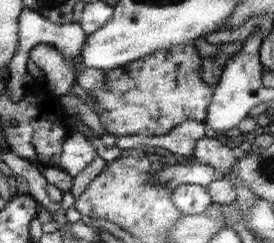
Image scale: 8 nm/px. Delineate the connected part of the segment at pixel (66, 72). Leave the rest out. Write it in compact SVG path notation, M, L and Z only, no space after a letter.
M38 44L30 50L29 58L44 73L45 90L59 97L71 93L75 73L58 49L48 44Z

